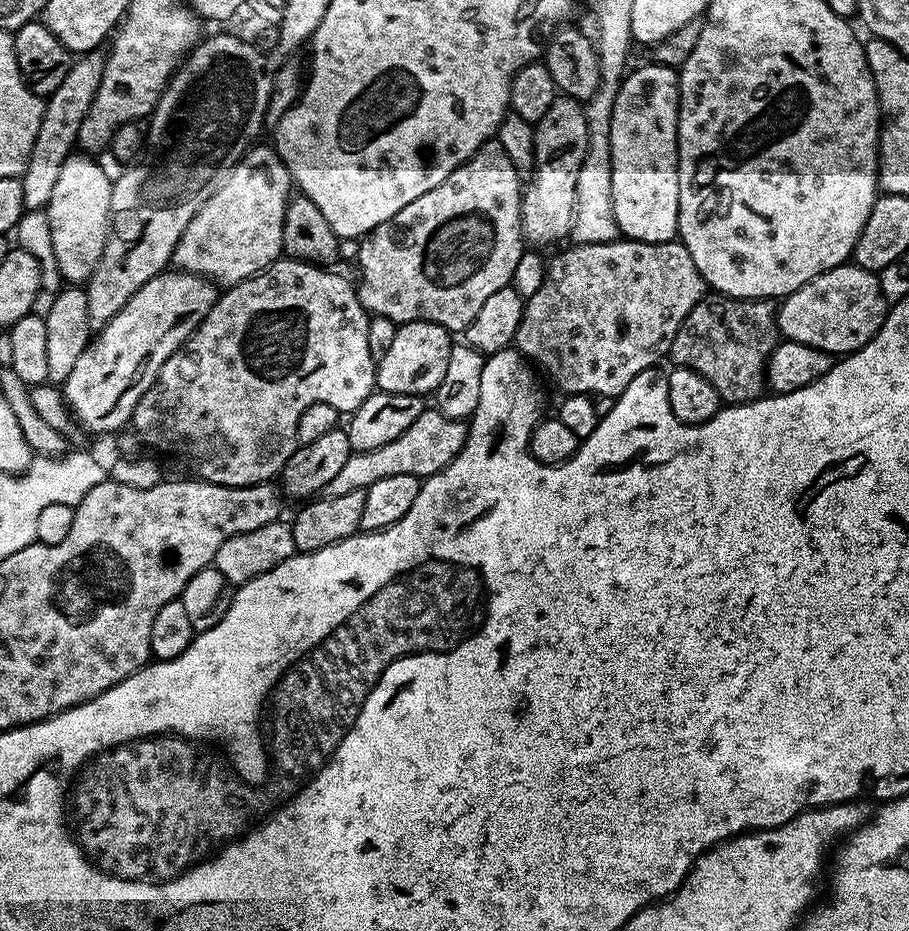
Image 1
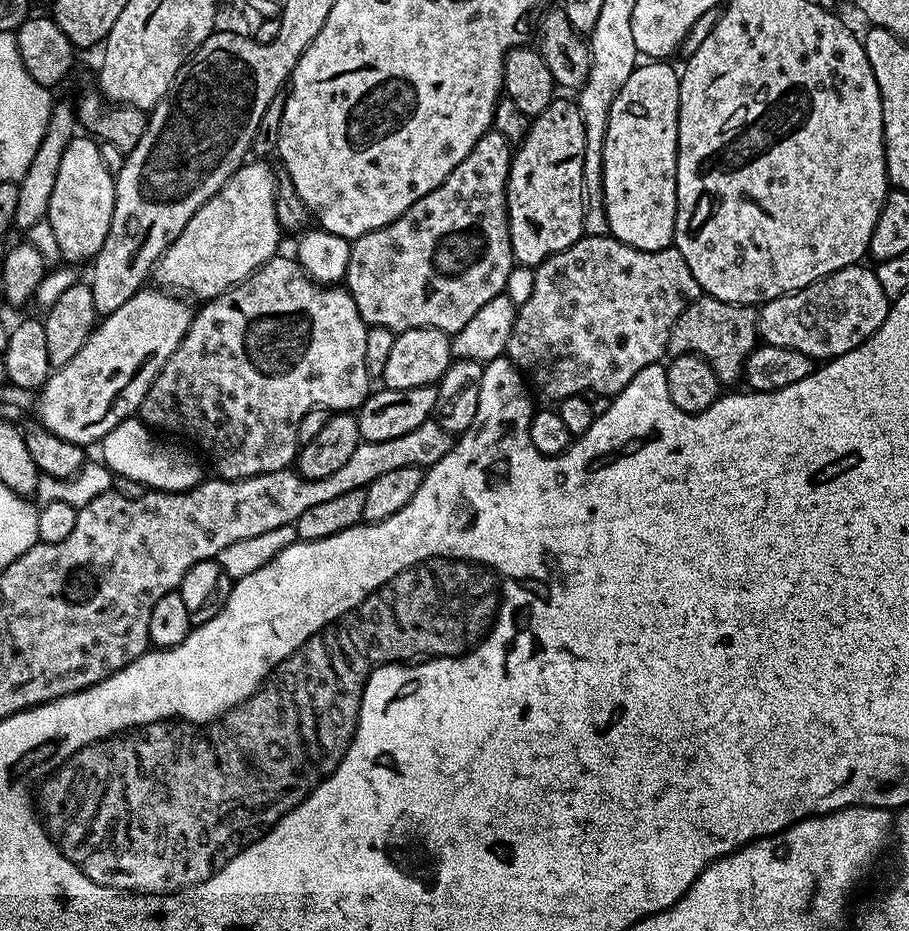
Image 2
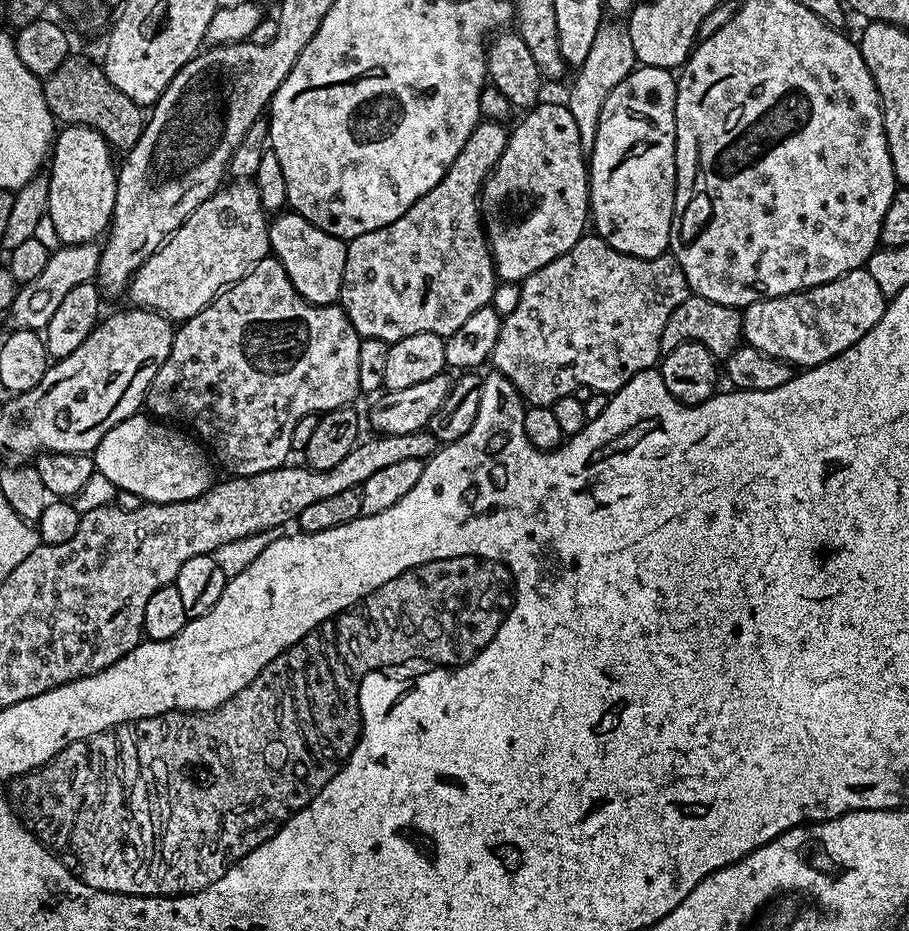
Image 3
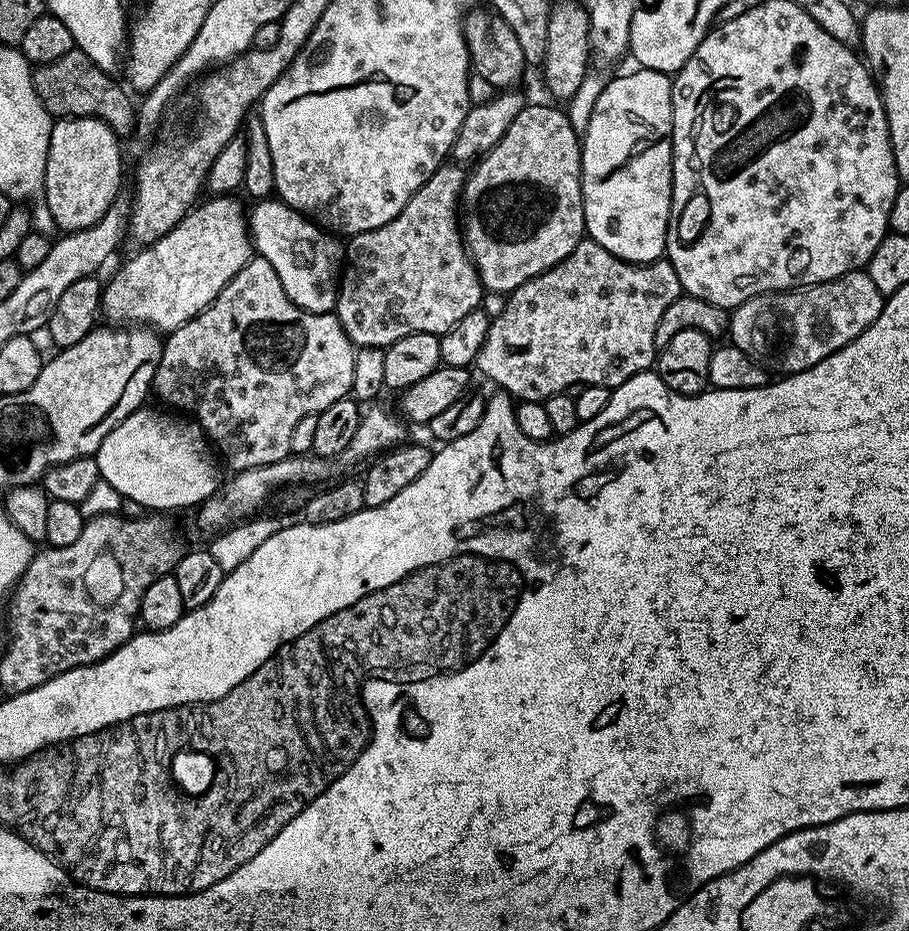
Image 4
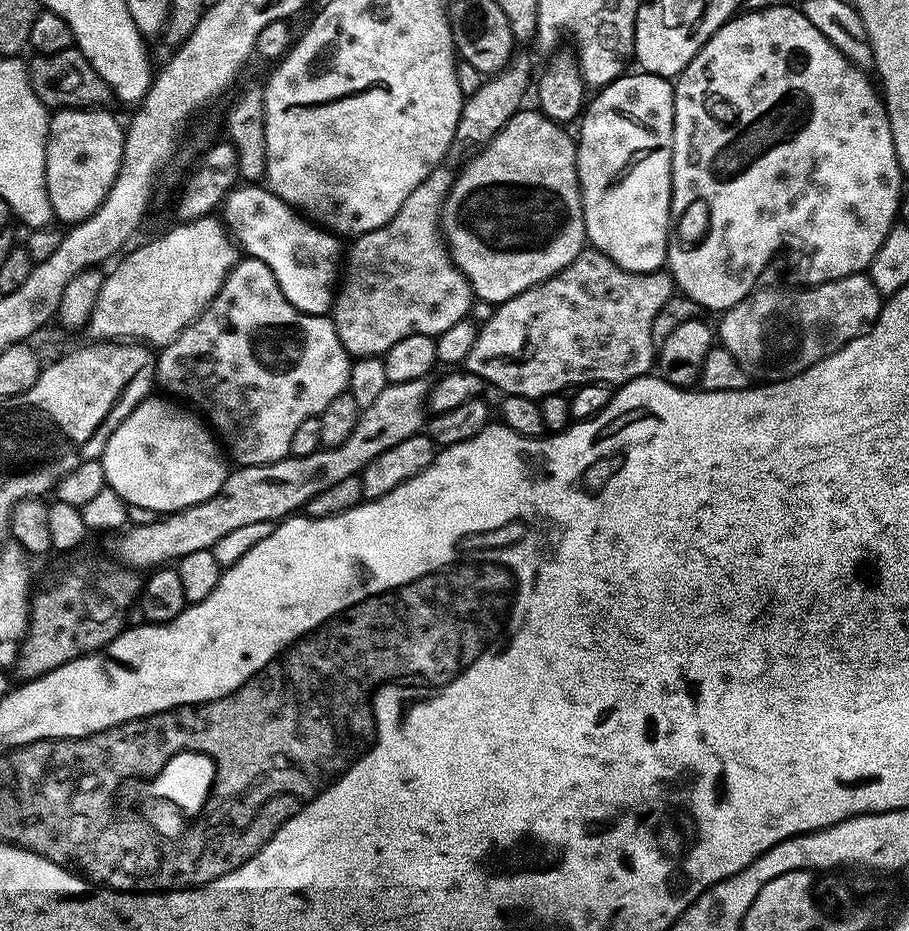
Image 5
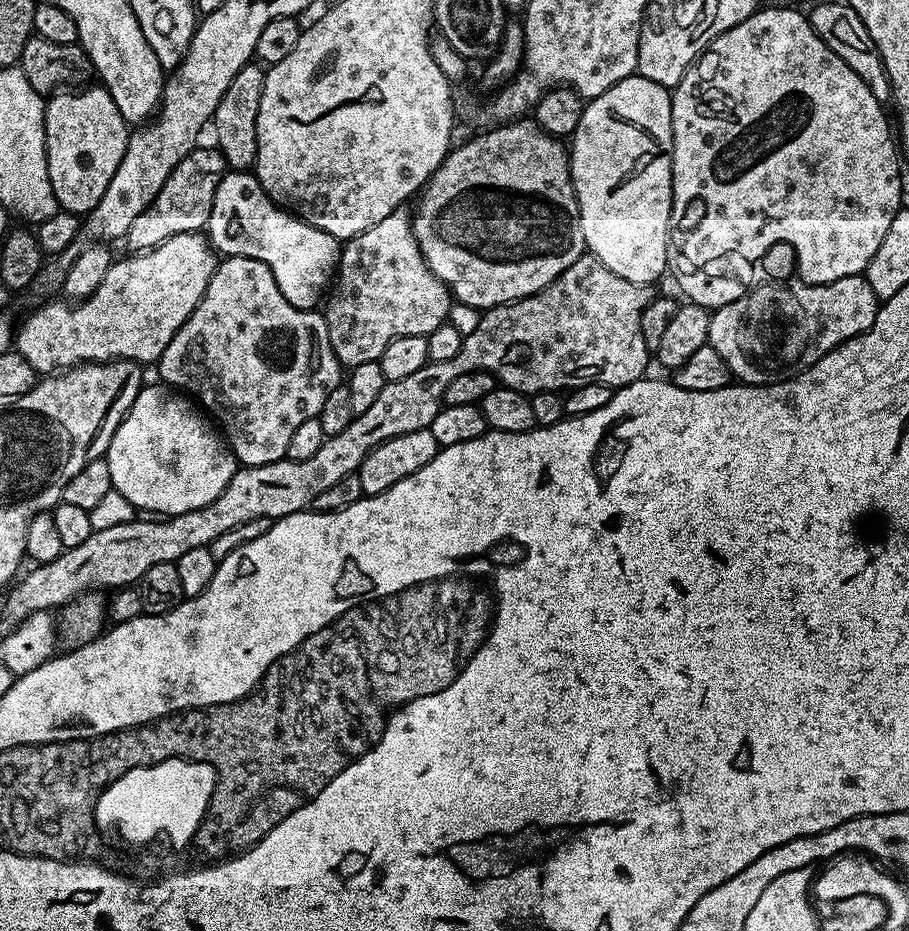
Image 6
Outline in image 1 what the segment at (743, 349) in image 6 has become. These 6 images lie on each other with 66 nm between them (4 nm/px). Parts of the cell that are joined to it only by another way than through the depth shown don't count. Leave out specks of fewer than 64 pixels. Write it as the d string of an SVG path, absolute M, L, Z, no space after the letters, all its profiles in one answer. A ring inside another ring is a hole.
M854 262L840 264L779 301L776 327L785 340L809 344L823 352L857 352L882 326L888 317L890 302L882 294L880 277Z

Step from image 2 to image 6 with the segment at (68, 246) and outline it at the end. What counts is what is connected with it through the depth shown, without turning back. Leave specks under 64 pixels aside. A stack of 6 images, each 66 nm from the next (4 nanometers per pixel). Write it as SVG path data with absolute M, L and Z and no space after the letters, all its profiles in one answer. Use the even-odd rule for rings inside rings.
M103 86L96 88L84 88L81 92L76 90L60 90L47 101L45 110L45 150L48 155L50 186L53 187L54 198L57 199L59 207L65 212L75 212L77 214L87 214L91 212L98 202L102 202L102 194L106 194L106 186L110 186L110 178L114 178L114 170L118 170L118 164L122 162L122 156L126 154L128 137L130 135L130 125L118 114L118 106L114 106L114 98L110 98L108 89Z

